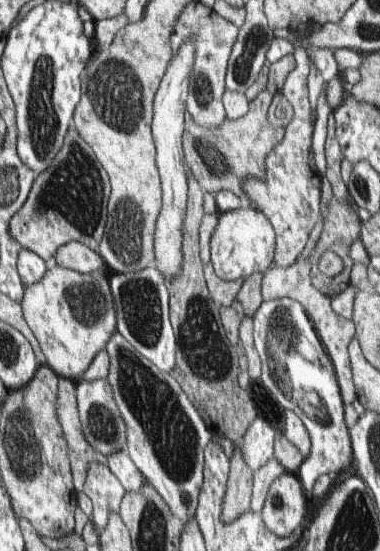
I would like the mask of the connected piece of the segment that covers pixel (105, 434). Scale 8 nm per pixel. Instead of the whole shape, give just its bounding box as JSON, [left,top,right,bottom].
[76,378,127,456]

